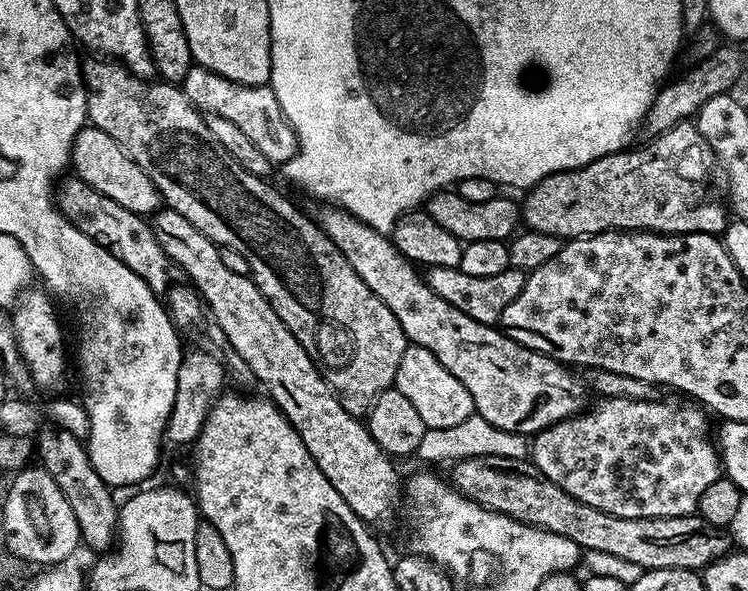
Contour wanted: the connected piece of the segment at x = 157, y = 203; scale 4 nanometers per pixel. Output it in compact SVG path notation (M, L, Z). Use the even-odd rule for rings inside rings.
M91 126L81 127L80 133L74 136L70 168L82 182L94 186L98 194L114 198L118 206L126 206L126 210L136 212L142 217L155 213L161 207L160 191L154 186L154 182L150 182L146 170L142 170L138 162L131 160L122 146L118 146L118 142L110 138L110 134L102 134L102 130Z

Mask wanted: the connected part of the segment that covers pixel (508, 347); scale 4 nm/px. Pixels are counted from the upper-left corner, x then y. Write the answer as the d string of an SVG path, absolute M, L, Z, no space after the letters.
M324 206L321 209L320 213L315 213L316 223L334 242L334 246L342 250L346 262L354 266L358 278L362 278L362 282L366 282L366 286L370 286L370 290L374 290L374 294L378 294L378 298L382 298L382 302L390 306L408 341L430 350L430 354L434 354L434 358L438 358L438 362L442 362L442 366L446 366L446 370L450 370L450 374L454 374L454 378L458 378L458 382L462 382L462 386L470 390L475 415L485 419L498 430L517 432L531 438L543 428L554 426L571 416L579 416L589 407L589 389L571 367L561 364L560 361L546 354L524 348L510 339L499 327L478 322L470 318L470 314L462 314L458 306L450 306L446 298L438 298L438 294L430 290L425 277L421 273L420 276L416 273L419 272L417 265L404 257L392 245L391 239L385 233L374 230L369 224L354 218L343 208Z

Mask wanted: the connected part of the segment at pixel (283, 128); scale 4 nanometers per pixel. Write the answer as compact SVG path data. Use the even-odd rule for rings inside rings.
M193 66L188 71L182 87L186 98L190 98L195 108L199 108L201 113L218 114L234 122L234 126L246 133L246 138L250 138L250 142L254 142L254 146L258 146L258 150L262 150L262 154L266 154L273 165L287 164L288 159L296 153L296 132L282 112L282 106L278 106L278 98L272 87L252 88L248 84L230 82L228 78L222 78L199 66Z

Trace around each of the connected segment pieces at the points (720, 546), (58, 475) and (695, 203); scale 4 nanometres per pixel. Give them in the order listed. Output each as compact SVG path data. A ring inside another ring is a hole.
M474 457L469 460L455 461L451 468L452 487L457 488L462 495L468 496L484 508L506 514L523 524L545 528L554 534L562 534L562 538L570 538L570 542L577 544L581 550L614 554L615 557L634 562L645 570L650 568L702 570L720 557L728 555L730 551L729 533L723 528L711 525L699 514L674 518L618 518L614 514L594 510L594 506L586 506L586 502L578 502L578 498L566 494L562 486L554 486L554 482L550 482L550 478L546 478L546 474L542 474L542 470L538 470L528 458L515 460L504 457Z
M44 426L38 433L36 448L39 463L52 475L54 482L58 482L62 494L66 494L66 502L70 502L70 510L74 510L74 518L78 518L81 541L92 548L111 549L118 540L118 500L112 497L115 496L113 489L98 478L98 470L94 470L90 462L85 441L61 428Z
M685 122L676 124L670 131L663 132L662 135L647 141L649 144L644 149L629 147L627 150L612 152L609 156L598 158L594 162L590 162L584 168L575 168L569 172L555 172L546 178L542 178L542 182L538 182L534 187L527 189L525 200L522 200L522 220L531 231L541 232L542 234L554 234L561 238L579 238L581 236L597 236L600 232L615 232L623 230L625 232L634 232L643 230L645 232L659 232L661 234L679 234L681 232L711 232L713 234L723 233L724 229L730 223L729 213L726 211L725 205L718 201L708 201L708 175L711 174L712 168L714 172L714 153L708 147L701 136L700 131L695 123Z

